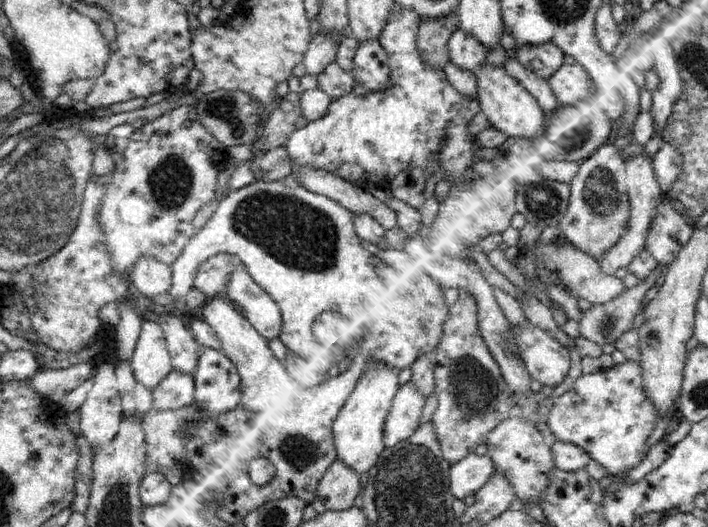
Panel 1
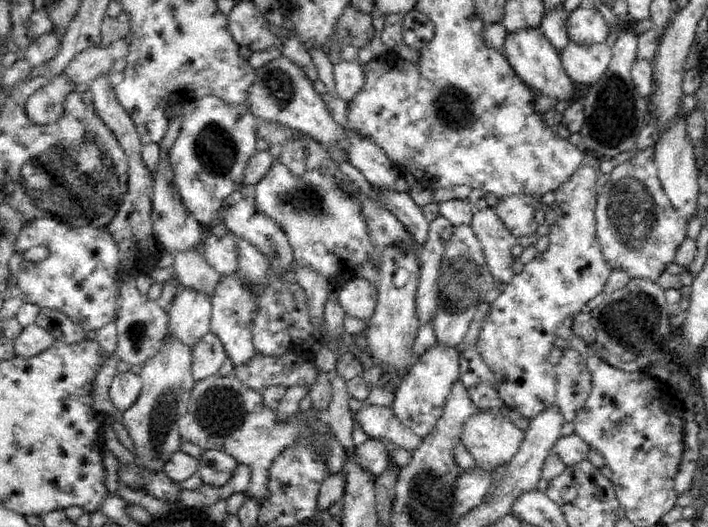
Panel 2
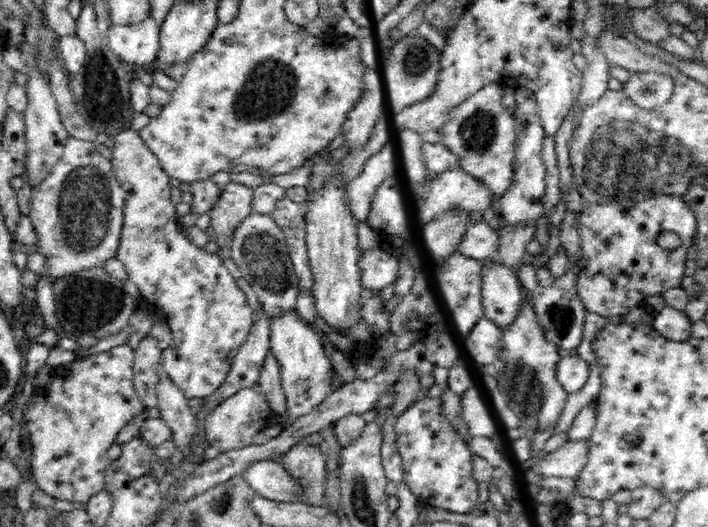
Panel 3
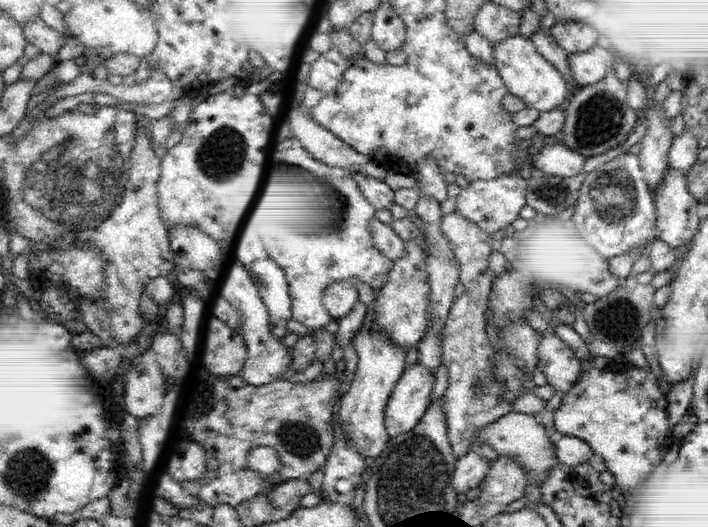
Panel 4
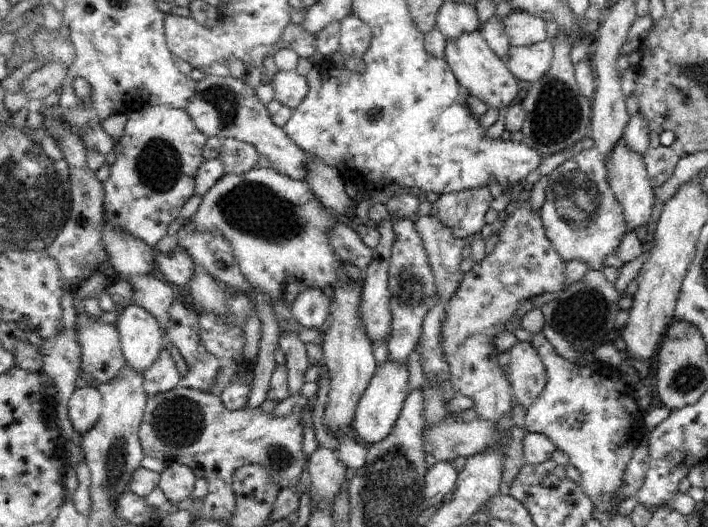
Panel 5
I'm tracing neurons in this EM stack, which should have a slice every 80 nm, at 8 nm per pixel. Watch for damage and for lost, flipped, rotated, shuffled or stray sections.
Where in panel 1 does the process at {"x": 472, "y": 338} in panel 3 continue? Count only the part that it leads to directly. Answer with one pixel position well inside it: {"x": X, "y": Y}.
{"x": 178, "y": 390}

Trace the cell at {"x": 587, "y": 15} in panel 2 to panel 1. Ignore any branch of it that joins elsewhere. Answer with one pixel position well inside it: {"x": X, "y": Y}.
{"x": 547, "y": 59}

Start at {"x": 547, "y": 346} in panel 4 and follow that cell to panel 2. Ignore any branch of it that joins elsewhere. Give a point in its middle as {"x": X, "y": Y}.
{"x": 575, "y": 380}

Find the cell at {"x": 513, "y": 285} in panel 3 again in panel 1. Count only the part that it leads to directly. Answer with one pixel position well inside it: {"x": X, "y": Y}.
{"x": 153, "y": 362}

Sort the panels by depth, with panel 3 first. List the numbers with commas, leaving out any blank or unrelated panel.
3, 2, 5, 4, 1

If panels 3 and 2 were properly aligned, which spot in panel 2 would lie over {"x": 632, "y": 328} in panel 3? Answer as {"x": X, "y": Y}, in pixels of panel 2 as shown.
{"x": 69, "y": 345}

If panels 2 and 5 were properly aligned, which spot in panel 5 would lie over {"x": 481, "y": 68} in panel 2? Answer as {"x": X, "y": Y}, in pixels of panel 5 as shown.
{"x": 424, "y": 70}

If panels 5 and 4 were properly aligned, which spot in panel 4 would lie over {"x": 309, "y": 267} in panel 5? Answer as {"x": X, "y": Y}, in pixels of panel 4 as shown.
{"x": 338, "y": 252}

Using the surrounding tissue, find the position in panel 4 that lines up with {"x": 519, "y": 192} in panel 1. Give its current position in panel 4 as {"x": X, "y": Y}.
{"x": 528, "y": 186}

